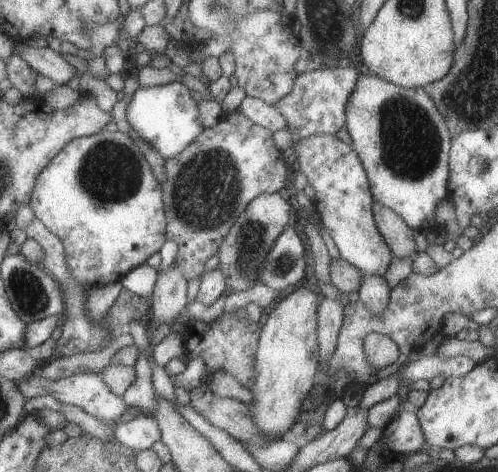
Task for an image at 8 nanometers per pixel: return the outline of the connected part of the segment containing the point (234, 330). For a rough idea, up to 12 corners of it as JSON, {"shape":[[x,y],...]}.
{"shape":[[245,307],[195,322],[188,360],[254,387],[260,329]]}

